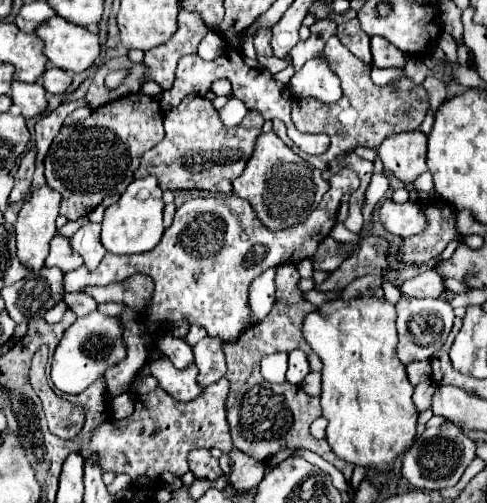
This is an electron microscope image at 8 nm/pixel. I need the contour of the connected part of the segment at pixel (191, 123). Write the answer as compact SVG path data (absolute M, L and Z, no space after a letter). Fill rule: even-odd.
M185 96L181 104L165 114L165 138L143 154L141 166L135 178L145 178L149 174L157 176L163 190L207 190L207 192L231 192L231 182L245 170L253 146L263 128L263 116L251 110L241 126L225 130L217 118L213 104L201 96Z

